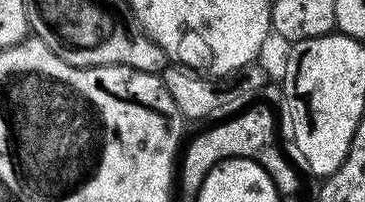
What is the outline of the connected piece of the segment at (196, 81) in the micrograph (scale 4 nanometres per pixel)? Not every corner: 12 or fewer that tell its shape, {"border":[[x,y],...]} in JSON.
{"border":[[170,64],[160,77],[183,119],[241,114],[268,83],[265,68],[223,78]]}

